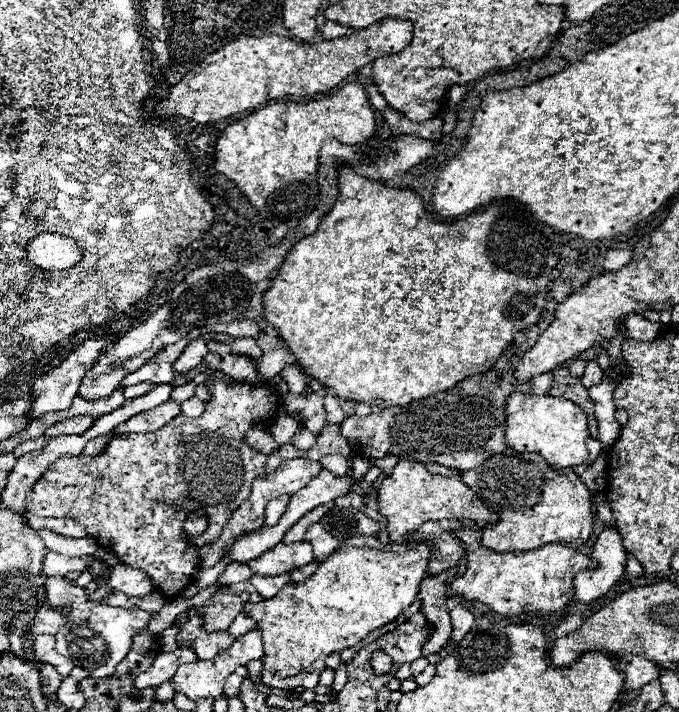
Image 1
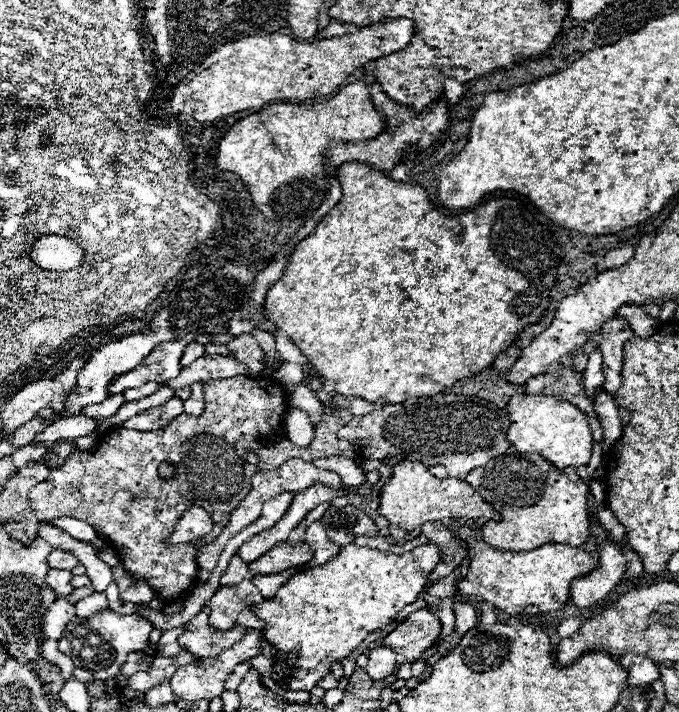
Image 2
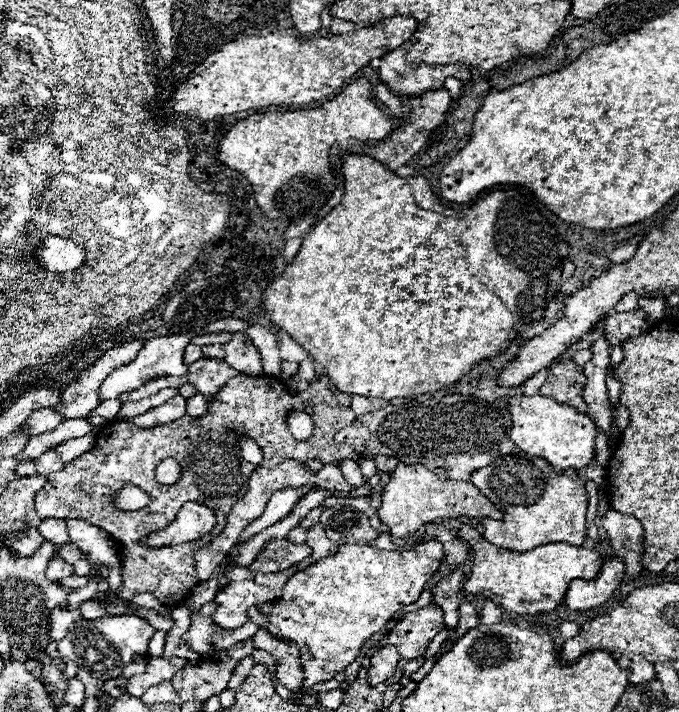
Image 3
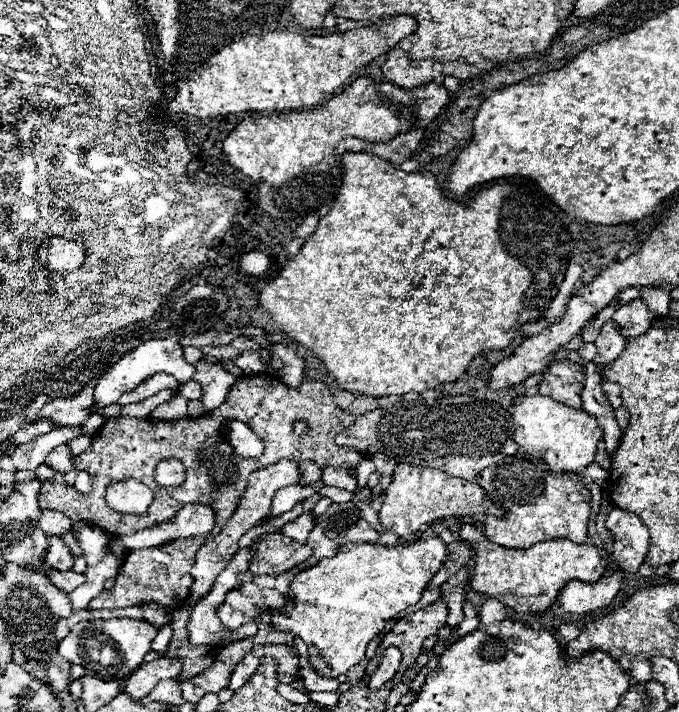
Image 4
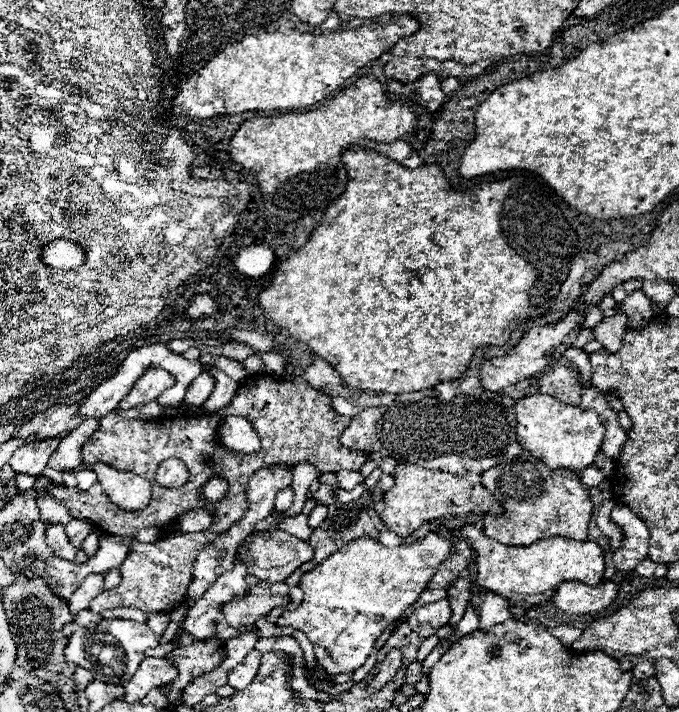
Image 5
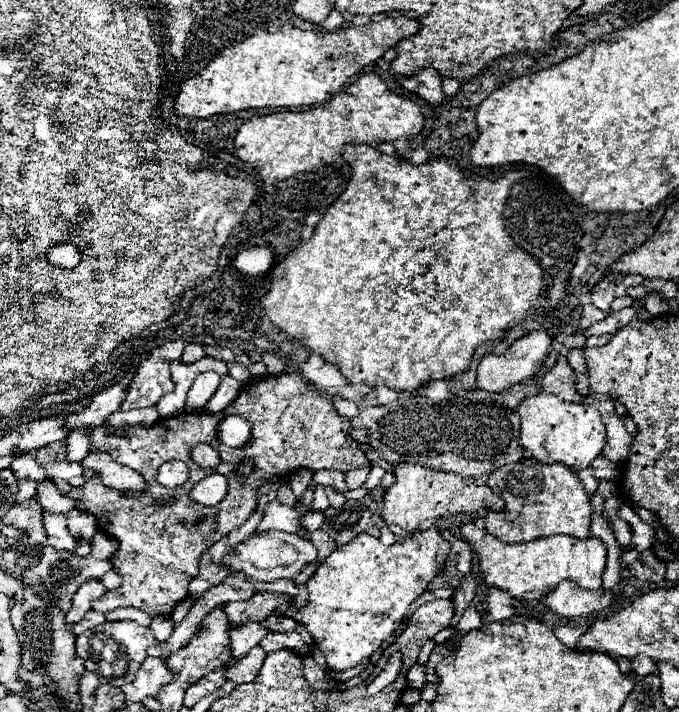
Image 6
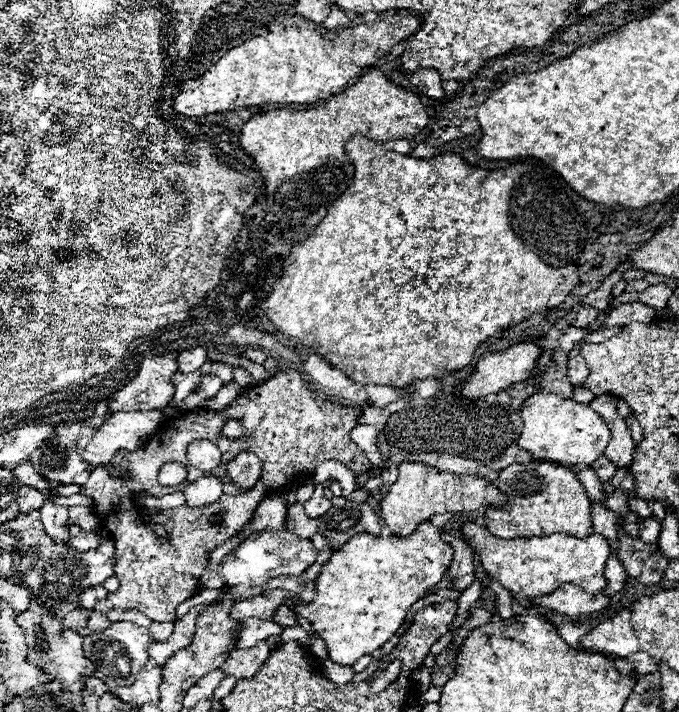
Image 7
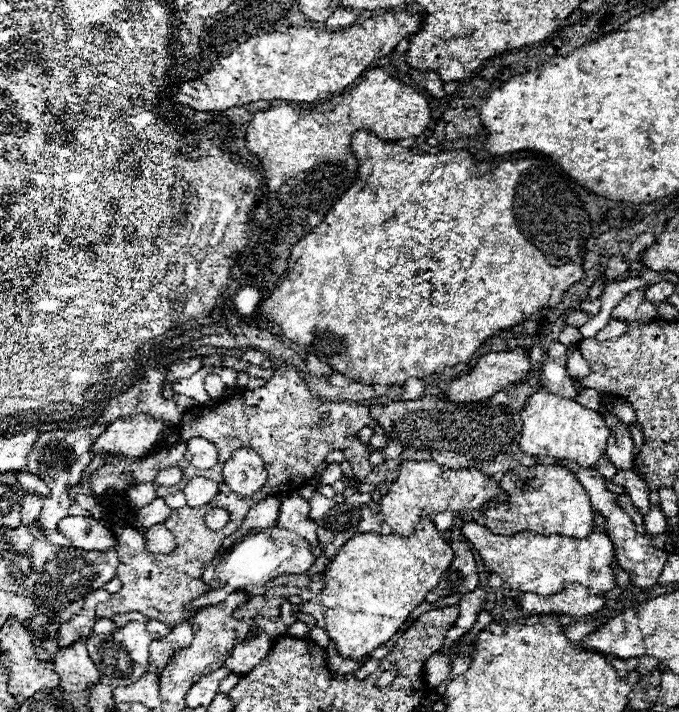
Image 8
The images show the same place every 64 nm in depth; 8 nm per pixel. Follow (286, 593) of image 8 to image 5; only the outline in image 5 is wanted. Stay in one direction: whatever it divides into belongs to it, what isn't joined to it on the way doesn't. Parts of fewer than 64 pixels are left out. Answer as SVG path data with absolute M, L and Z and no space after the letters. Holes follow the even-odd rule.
M250 586L246 596L238 598L238 600L230 600L228 604L224 604L222 614L232 628L238 628L238 626L254 624L258 618L266 616L272 608L286 606L289 602L288 596L274 594L274 592L264 590L260 586Z

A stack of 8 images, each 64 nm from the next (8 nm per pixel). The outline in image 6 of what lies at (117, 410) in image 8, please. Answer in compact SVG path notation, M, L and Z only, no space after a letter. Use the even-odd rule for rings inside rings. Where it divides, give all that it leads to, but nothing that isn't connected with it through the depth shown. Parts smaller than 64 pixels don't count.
M184 340L168 342L162 348L154 350L148 360L144 360L134 380L130 382L130 388L126 392L124 402L120 404L120 410L134 410L134 408L146 408L154 406L164 392L170 392L174 388L174 382L170 378L170 360L180 360L182 350L188 346Z

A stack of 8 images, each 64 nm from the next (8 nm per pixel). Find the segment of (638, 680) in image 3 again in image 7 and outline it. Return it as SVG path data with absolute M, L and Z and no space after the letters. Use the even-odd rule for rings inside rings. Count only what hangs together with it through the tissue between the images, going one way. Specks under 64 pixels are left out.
M640 652L638 660L634 660L634 670L638 674L650 674L650 672L656 672L658 670L658 664L644 652Z

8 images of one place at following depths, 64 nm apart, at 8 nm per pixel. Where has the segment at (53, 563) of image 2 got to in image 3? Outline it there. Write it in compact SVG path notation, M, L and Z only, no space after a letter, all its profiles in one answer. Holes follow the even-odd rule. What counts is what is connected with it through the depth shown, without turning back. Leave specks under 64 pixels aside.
M70 542L70 544L64 544L64 546L56 548L54 556L60 556L64 562L68 562L70 566L74 566L80 560L80 548Z

